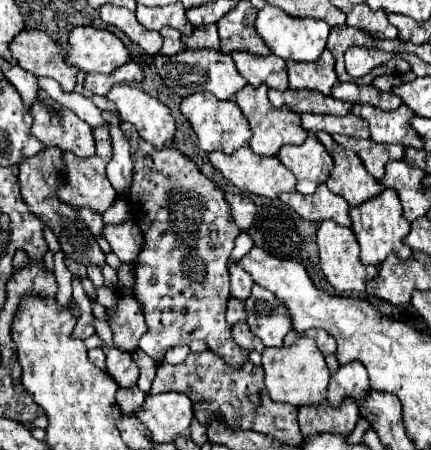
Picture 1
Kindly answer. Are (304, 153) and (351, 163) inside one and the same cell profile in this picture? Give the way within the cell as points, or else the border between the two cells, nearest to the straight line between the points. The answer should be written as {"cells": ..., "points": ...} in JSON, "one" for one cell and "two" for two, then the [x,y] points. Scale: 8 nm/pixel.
{"cells":"two","points":[[316,135],[319,142],[325,146],[327,152],[329,152],[334,160],[334,168],[330,171],[329,179],[326,183]]}

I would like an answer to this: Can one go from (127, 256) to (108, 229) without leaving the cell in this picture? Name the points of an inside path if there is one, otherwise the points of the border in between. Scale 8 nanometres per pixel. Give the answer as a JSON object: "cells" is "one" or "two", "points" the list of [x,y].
{"cells":"one","points":[[120,243]]}

